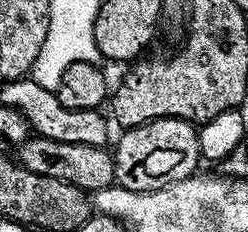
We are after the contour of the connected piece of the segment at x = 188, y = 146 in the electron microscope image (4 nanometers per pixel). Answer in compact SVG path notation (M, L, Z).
M156 119L138 127L128 128L122 134L125 136L118 141L117 148L112 148L111 151L115 165L116 186L132 191L154 191L190 178L198 170L197 163L202 162L197 133L198 128L185 119Z

